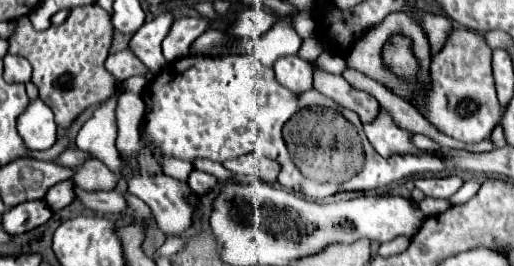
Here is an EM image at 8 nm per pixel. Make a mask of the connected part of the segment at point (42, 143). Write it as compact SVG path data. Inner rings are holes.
M39 98L17 120L17 130L29 150L49 150L57 140L57 124L49 106Z

